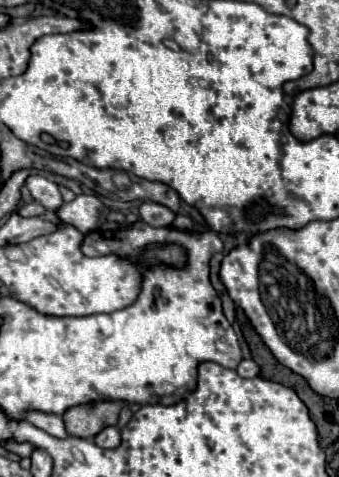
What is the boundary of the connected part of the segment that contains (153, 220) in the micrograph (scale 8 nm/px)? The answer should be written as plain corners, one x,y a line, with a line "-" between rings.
145,201
141,207
139,207
139,213
141,213
141,219
149,225
155,225
155,227
169,227
175,219
175,213
171,209
167,209
165,205
159,205
159,203
153,203
153,201

